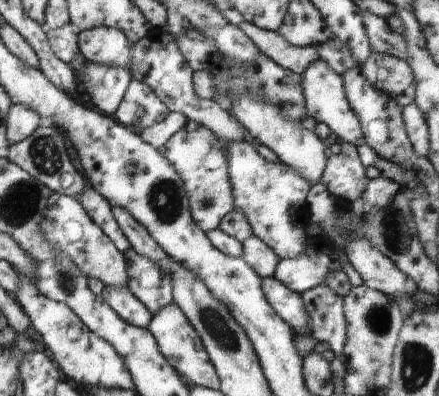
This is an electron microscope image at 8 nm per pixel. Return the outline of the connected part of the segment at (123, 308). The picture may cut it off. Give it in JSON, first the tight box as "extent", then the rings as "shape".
{"extent":[101,285,153,329],"shape":[[[104,285],[101,295],[128,324],[141,329],[148,328],[153,314],[131,293],[128,286],[120,288]]]}

